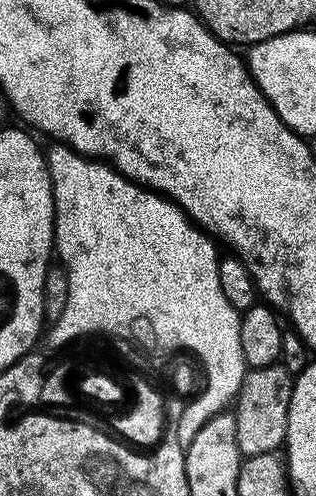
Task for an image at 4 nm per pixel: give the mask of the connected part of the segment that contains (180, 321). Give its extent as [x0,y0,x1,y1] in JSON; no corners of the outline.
[32,145,248,443]

